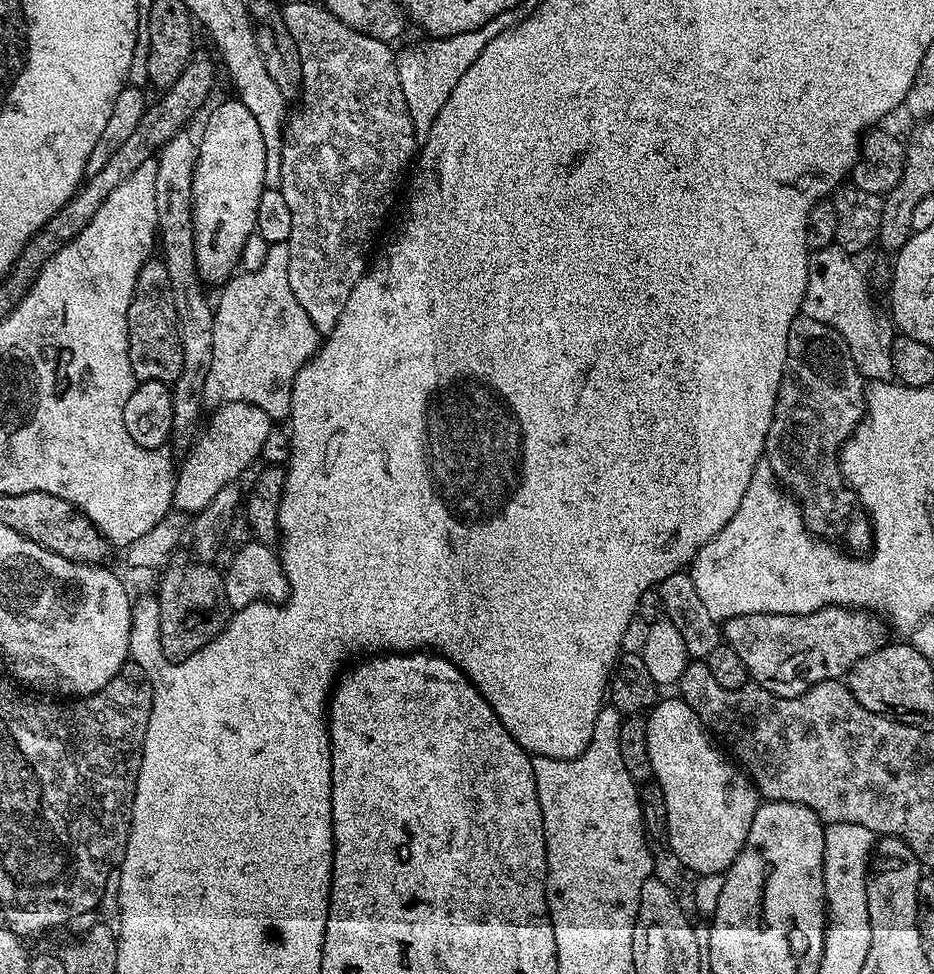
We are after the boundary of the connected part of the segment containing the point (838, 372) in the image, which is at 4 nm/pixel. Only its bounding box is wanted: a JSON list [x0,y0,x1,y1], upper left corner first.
[764,314,872,553]

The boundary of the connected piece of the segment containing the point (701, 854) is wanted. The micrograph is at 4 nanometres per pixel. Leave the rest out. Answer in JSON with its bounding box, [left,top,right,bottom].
[646,699,762,876]

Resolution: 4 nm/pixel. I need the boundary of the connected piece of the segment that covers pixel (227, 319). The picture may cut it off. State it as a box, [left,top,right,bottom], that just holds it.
[204,243,318,422]

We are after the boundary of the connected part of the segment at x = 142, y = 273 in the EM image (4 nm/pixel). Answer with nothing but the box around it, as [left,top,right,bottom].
[128,258,182,386]

